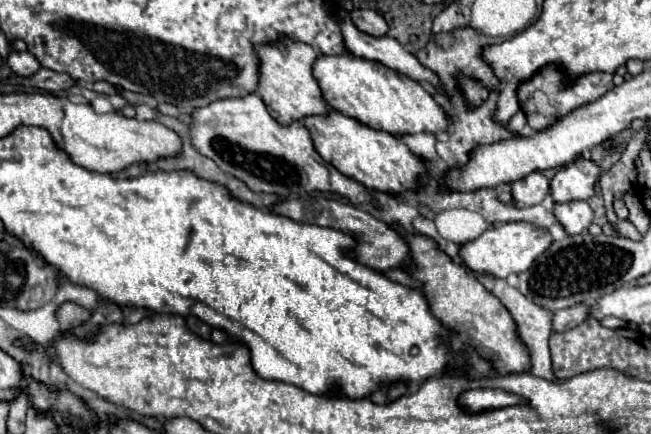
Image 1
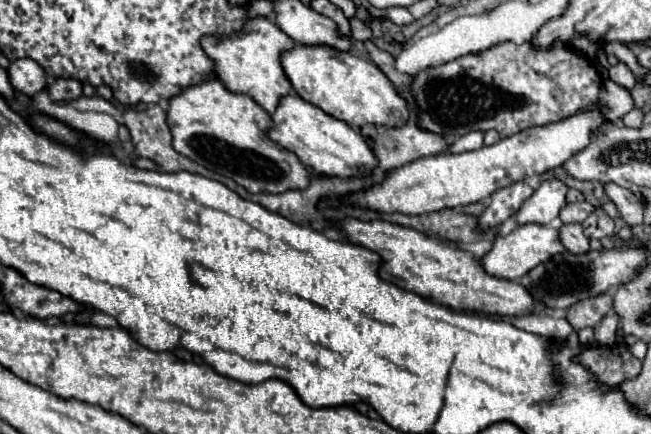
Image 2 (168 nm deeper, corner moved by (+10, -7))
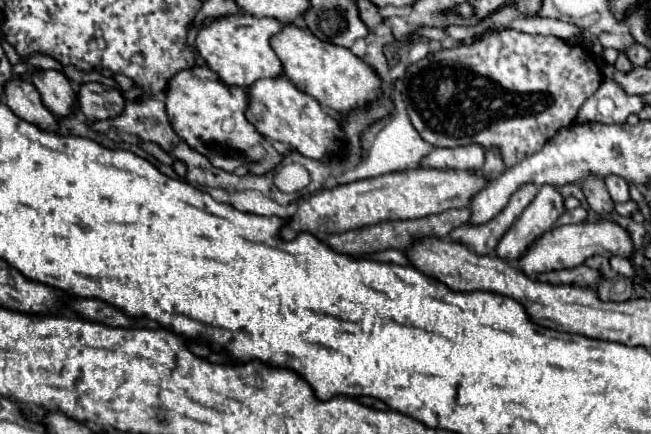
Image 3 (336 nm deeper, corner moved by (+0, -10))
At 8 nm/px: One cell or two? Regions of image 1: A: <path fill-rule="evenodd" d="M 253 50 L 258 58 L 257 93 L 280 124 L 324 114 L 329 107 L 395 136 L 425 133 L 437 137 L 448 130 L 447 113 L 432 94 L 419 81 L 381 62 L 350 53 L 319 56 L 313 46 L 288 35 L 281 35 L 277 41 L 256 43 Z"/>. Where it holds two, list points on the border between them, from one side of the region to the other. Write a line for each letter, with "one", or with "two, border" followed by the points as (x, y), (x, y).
A: two, border (319, 56), (311, 64), (311, 73), (327, 106)

